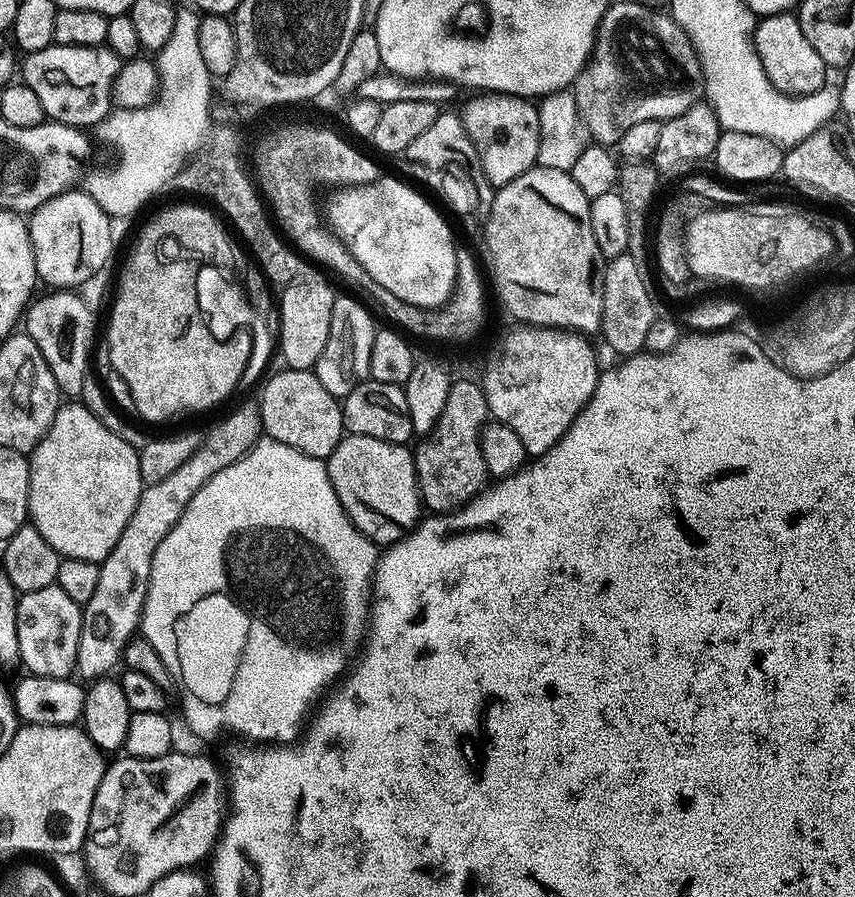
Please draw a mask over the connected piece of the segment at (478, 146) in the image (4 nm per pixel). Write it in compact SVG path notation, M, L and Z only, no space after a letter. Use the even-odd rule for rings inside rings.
M484 92L476 94L462 111L462 119L470 142L474 142L474 150L480 159L486 178L492 183L493 189L501 188L506 182L518 178L526 170L536 164L539 148L539 114L537 105L531 99L522 96L508 96L505 92Z

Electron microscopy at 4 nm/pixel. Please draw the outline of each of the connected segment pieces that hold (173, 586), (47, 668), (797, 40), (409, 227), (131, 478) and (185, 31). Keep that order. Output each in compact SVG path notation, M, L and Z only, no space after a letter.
M261 438L243 458L218 470L218 474L214 474L214 478L210 478L210 482L206 482L206 486L202 486L202 490L194 494L194 498L190 498L174 530L170 530L170 534L162 538L162 546L158 546L154 554L150 586L140 617L143 639L148 640L154 650L158 650L158 658L166 662L166 670L172 675L178 688L180 684L184 691L180 704L184 707L184 720L188 723L189 730L196 736L216 736L230 728L252 740L260 740L252 742L293 741L301 731L304 711L313 707L312 699L316 695L319 697L333 681L345 673L354 653L361 647L370 615L372 575L376 572L377 559L377 545L373 544L370 537L360 533L358 526L354 526L354 522L346 514L342 502L338 502L338 494L334 494L325 461L310 458L310 454L302 454L302 450L286 446L286 442Z
M58 585L30 590L18 602L18 643L20 663L33 676L69 679L76 672L80 631L84 617L81 605L75 604Z
M792 12L763 17L757 23L752 41L756 44L762 70L766 70L766 78L770 78L772 85L787 96L810 95L826 83L826 66L822 58L818 58L814 46L806 42L806 34L802 34L799 19Z
M386 174L369 184L340 186L333 192L336 193L328 200L327 227L379 286L384 286L403 302L422 308L435 309L447 301L455 284L458 241L452 237L452 228L444 221L443 214L422 193Z
M81 402L61 403L38 446L30 454L30 490L28 514L30 523L54 546L61 557L86 558L86 562L99 564L114 550L114 542L126 530L134 506L138 506L140 491L144 488L142 474L138 470L139 451L127 445L118 435L112 434L90 409Z
M180 6L176 9L174 34L170 34L170 42L162 46L154 60L158 77L156 107L148 107L148 111L143 108L116 108L98 125L103 130L103 137L113 143L113 147L119 148L122 162L111 171L97 172L92 168L83 177L82 188L110 217L132 215L136 210L131 204L132 196L155 197L155 188L168 179L184 153L197 145L202 137L205 123L209 120L204 103L214 100L214 78L206 70L206 62L202 62L198 47L200 17L201 13L195 7Z

